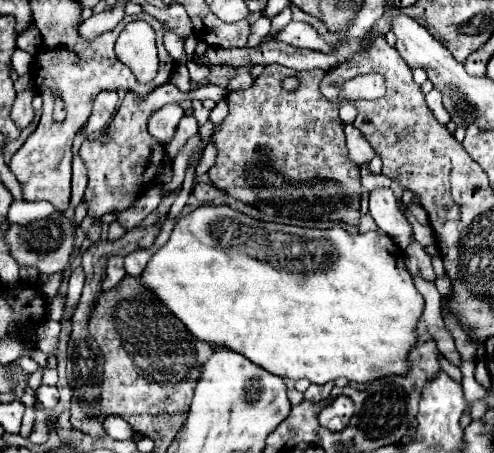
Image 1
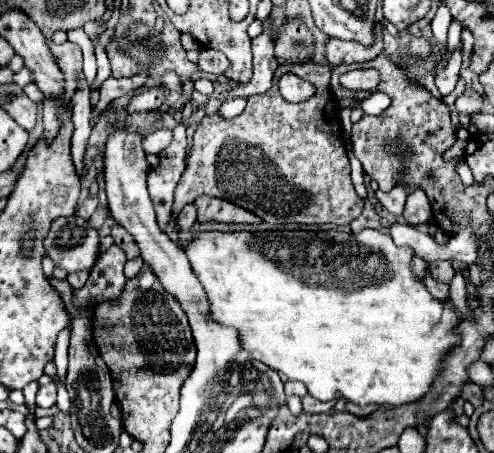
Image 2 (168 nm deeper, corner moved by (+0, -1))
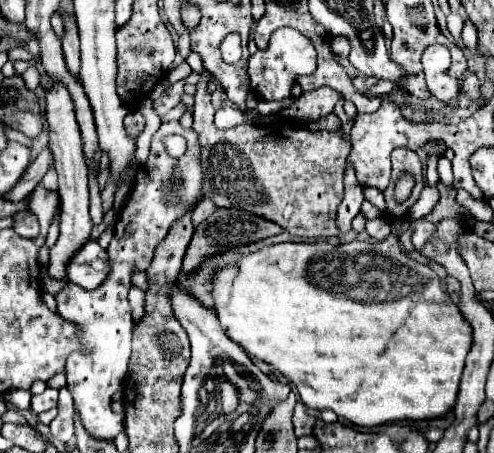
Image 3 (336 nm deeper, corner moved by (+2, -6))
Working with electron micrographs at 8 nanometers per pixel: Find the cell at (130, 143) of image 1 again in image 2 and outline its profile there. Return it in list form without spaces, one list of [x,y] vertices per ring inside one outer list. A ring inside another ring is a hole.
[[[160,85],[156,87],[148,87],[144,89],[142,93],[136,93],[126,111],[128,113],[136,113],[136,111],[152,111],[152,109],[162,109],[162,105],[166,103],[166,95],[164,95],[164,89]]]

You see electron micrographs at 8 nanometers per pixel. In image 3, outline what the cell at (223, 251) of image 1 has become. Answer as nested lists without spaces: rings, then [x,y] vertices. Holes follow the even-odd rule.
[[[390,234],[382,242],[360,242],[354,240],[350,244],[338,244],[330,246],[328,242],[288,242],[288,244],[276,244],[276,246],[266,246],[254,254],[242,256],[238,264],[228,266],[220,270],[214,278],[214,302],[216,302],[216,314],[220,318],[222,330],[242,346],[248,354],[256,356],[264,364],[270,364],[278,368],[290,384],[298,388],[298,394],[302,402],[308,408],[318,408],[318,410],[334,410],[338,416],[346,418],[354,426],[360,428],[376,428],[394,420],[434,420],[434,418],[444,418],[450,410],[454,410],[456,396],[458,396],[458,384],[460,376],[464,370],[464,360],[466,354],[472,346],[472,326],[470,322],[462,316],[460,308],[450,300],[450,294],[446,292],[444,282],[438,278],[438,274],[426,266],[404,254],[396,234]]]

